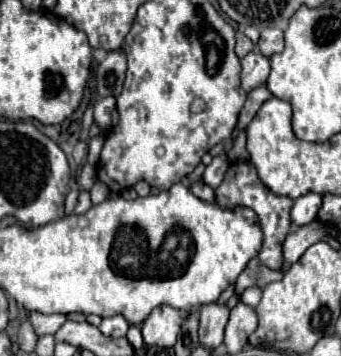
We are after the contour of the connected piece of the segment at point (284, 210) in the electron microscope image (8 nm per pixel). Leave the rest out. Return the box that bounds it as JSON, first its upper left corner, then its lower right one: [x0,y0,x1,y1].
[216,162,292,270]

